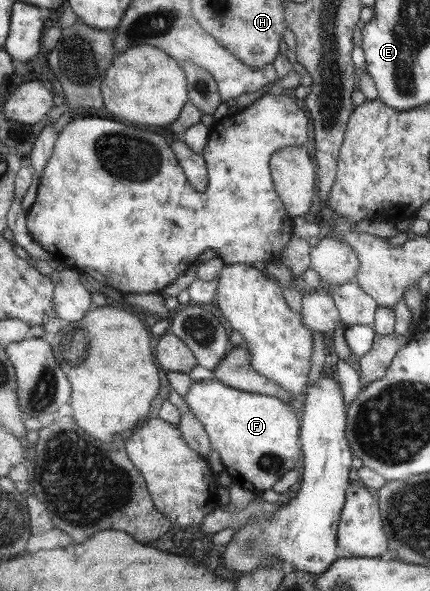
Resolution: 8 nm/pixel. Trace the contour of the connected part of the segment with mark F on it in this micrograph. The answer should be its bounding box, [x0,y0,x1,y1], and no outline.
[184,379,299,494]

